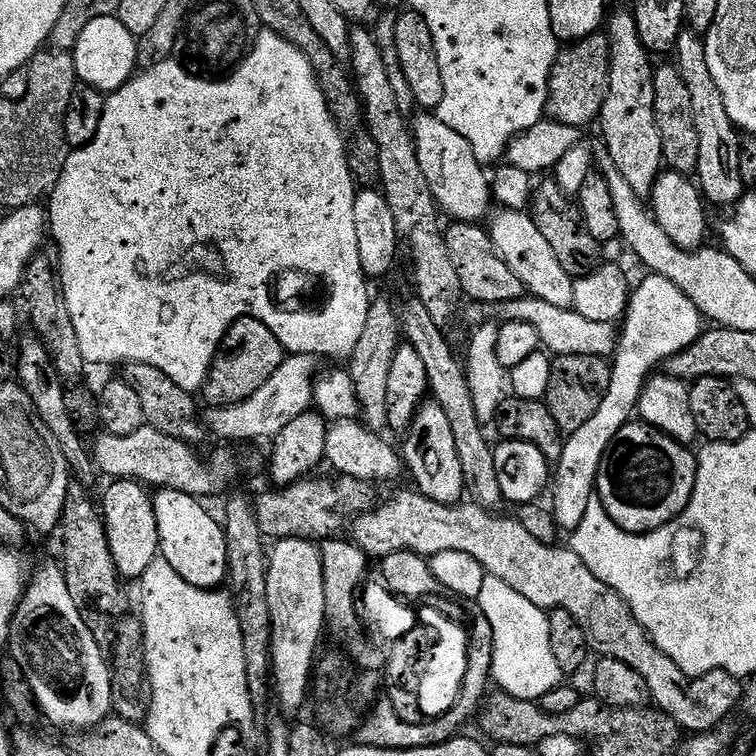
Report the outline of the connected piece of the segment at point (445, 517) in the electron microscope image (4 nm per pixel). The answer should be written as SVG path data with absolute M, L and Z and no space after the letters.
M419 490L411 491L398 493L393 500L385 504L383 501L352 521L351 539L369 557L383 558L395 552L417 552L425 558L453 552L470 554L470 558L480 563L493 581L510 586L510 590L518 590L526 602L534 602L534 606L545 610L567 610L574 622L582 626L589 649L597 657L609 656L618 662L626 662L630 670L638 670L652 695L651 703L680 725L685 733L699 734L719 729L723 725L720 723L735 708L737 711L742 700L741 677L714 670L686 678L678 662L658 650L625 600L613 588L606 586L606 582L594 578L586 562L582 562L571 547L560 548L538 542L538 538L526 534L519 519L503 520L496 516L500 514L477 504L442 504L426 498Z

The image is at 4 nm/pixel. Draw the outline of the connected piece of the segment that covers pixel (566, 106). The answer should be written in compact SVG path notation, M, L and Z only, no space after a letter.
M607 35L587 36L575 44L561 47L548 83L547 115L571 128L584 130L587 124L595 125L608 93L611 65L612 45Z

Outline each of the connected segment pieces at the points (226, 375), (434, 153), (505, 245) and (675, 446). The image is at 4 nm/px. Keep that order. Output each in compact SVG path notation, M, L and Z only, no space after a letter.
M243 316L234 322L234 326L224 335L224 341L220 343L220 350L216 359L212 361L212 369L208 372L208 381L202 389L211 407L221 408L242 402L254 394L254 390L266 386L278 366L286 358L282 342L274 338L270 326L258 322L253 316Z
M420 112L415 120L413 117L411 123L411 131L414 135L414 144L417 150L418 162L420 168L424 172L426 182L430 186L433 198L436 201L438 208L446 215L450 216L449 219L457 223L481 223L483 217L489 215L489 208L492 207L493 195L491 193L491 183L489 175L483 165L478 160L470 147L470 142L466 138L458 134L456 130L452 130L450 126L442 122L439 115L432 112Z
M503 209L497 213L496 217L495 215L491 217L491 220L493 219L492 228L490 227L492 244L499 256L506 262L506 266L510 266L510 270L518 274L525 293L531 294L542 302L550 302L550 306L572 308L574 279L562 270L553 247L543 238L542 232L535 226L531 215L527 211L515 212L512 209Z
M629 422L610 442L598 470L595 495L602 502L606 514L610 514L612 521L622 530L641 534L654 532L675 520L691 502L692 491L696 485L698 460L692 450L648 423Z

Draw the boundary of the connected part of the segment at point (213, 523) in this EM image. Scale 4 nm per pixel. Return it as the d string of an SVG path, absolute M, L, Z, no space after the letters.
M159 489L153 495L154 518L158 518L160 556L190 586L219 589L228 579L228 539L224 525L203 508L201 501L178 490Z

